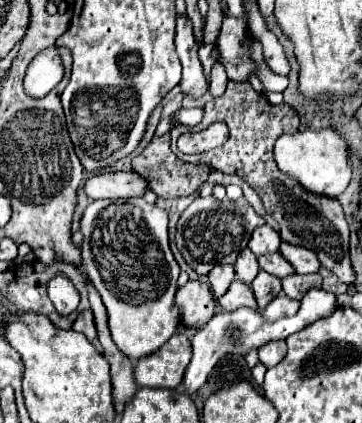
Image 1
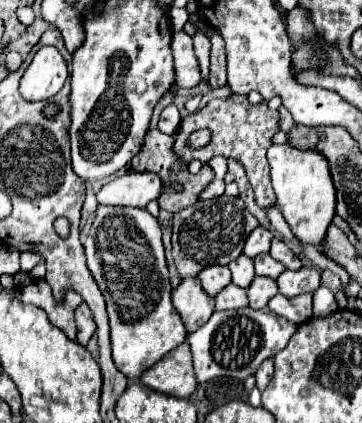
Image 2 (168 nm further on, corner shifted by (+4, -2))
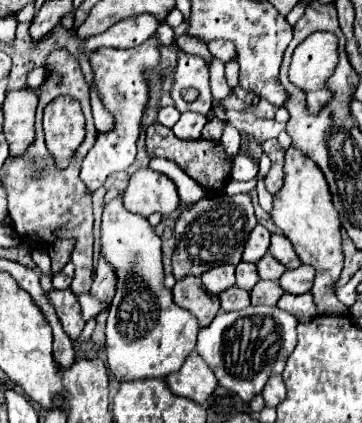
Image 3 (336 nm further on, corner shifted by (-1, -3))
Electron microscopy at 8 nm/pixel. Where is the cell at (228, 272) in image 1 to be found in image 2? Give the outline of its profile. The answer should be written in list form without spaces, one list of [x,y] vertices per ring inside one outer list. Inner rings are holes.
[[[211,265],[207,269],[203,269],[199,273],[199,279],[201,279],[201,285],[203,289],[215,297],[223,287],[227,287],[231,283],[231,273],[227,267],[221,267],[221,265]]]

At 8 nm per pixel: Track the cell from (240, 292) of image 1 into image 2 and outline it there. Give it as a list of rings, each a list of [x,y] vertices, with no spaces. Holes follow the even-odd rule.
[[[231,283],[215,297],[215,301],[217,301],[217,311],[241,309],[241,307],[247,307],[247,291]]]

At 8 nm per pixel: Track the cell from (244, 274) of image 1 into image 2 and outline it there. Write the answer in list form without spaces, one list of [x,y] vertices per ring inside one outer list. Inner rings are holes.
[[[239,255],[237,259],[233,259],[229,265],[229,271],[233,275],[233,283],[247,289],[255,277],[253,273],[253,259],[247,257],[247,255]]]

